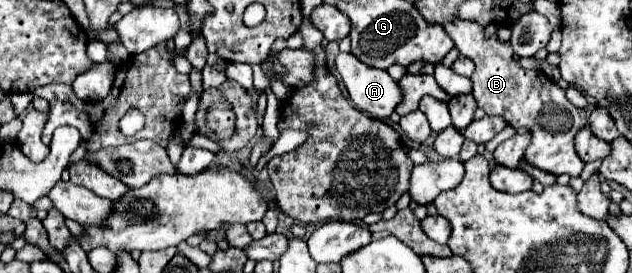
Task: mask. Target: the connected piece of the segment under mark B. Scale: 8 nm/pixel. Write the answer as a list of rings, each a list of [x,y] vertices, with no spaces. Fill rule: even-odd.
[[[459,18],[449,20],[445,32],[455,42],[459,52],[475,62],[473,80],[473,98],[485,114],[503,116],[509,126],[529,126],[531,128],[531,144],[525,152],[525,160],[535,168],[549,174],[569,174],[581,176],[585,162],[575,152],[575,132],[581,126],[587,126],[587,114],[581,108],[575,108],[567,98],[565,90],[561,90],[551,78],[547,78],[539,70],[523,70],[519,62],[513,60],[511,44],[501,44],[495,36],[489,40],[483,38],[483,26],[465,22]]]

